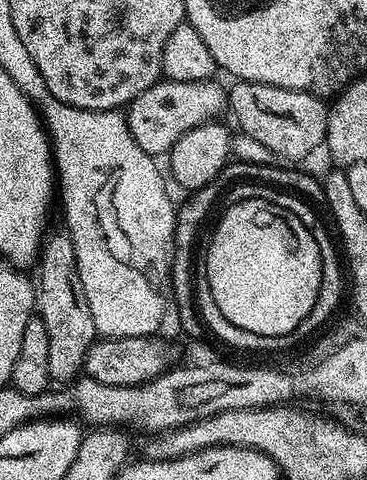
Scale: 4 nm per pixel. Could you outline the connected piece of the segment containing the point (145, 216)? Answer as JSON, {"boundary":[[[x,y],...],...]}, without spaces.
{"boundary":[[[48,92],[43,96],[38,96],[35,101],[33,101],[36,109],[41,113],[42,119],[45,121],[45,127],[47,129],[47,134],[51,142],[51,150],[53,153],[53,167],[57,173],[57,192],[61,197],[63,195],[63,216],[67,219],[67,224],[65,224],[66,231],[71,233],[71,241],[73,242],[73,250],[77,254],[77,270],[81,274],[81,286],[85,286],[85,298],[89,298],[89,310],[93,313],[93,326],[95,327],[96,333],[100,337],[106,338],[108,336],[155,336],[158,333],[158,328],[163,324],[163,315],[166,314],[167,308],[169,312],[169,285],[171,282],[171,259],[175,253],[175,213],[177,211],[176,201],[171,201],[171,196],[167,193],[168,181],[165,179],[163,181],[163,176],[159,173],[159,168],[157,165],[156,157],[146,156],[145,150],[135,147],[135,139],[133,134],[113,134],[107,126],[101,126],[97,122],[97,110],[81,110],[79,114],[79,108],[77,106],[69,106],[65,102],[61,102],[57,98],[53,98],[53,94]]]}

